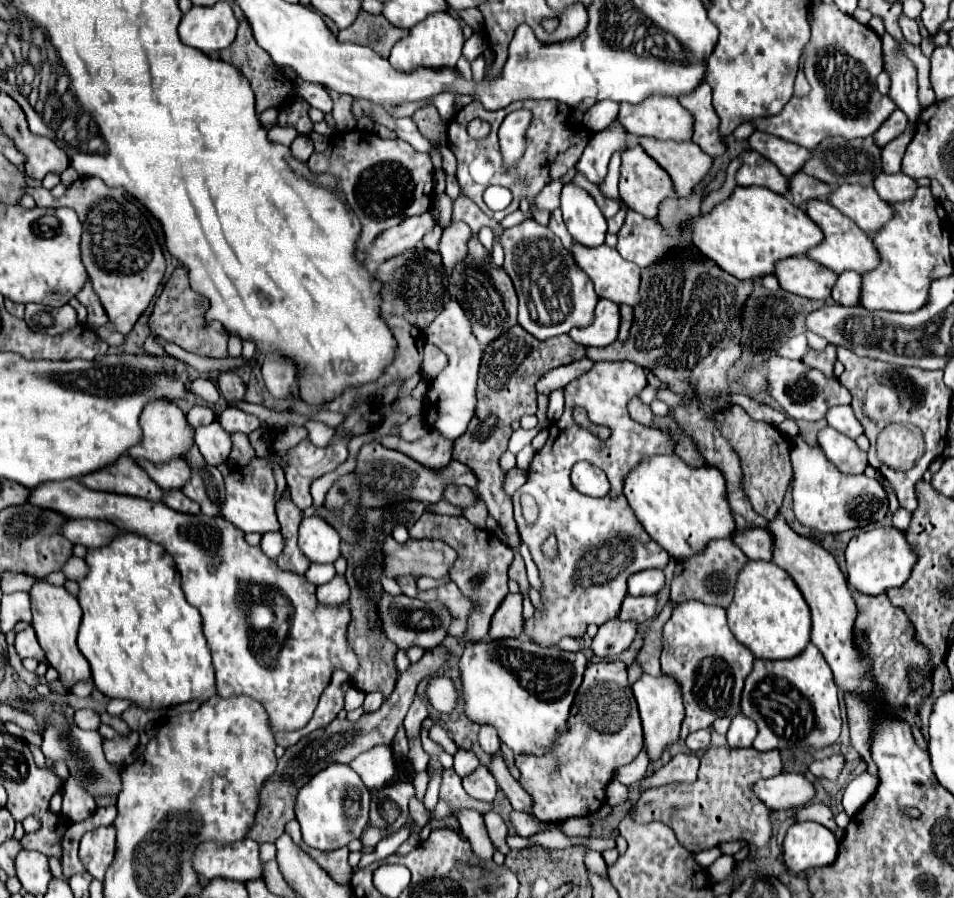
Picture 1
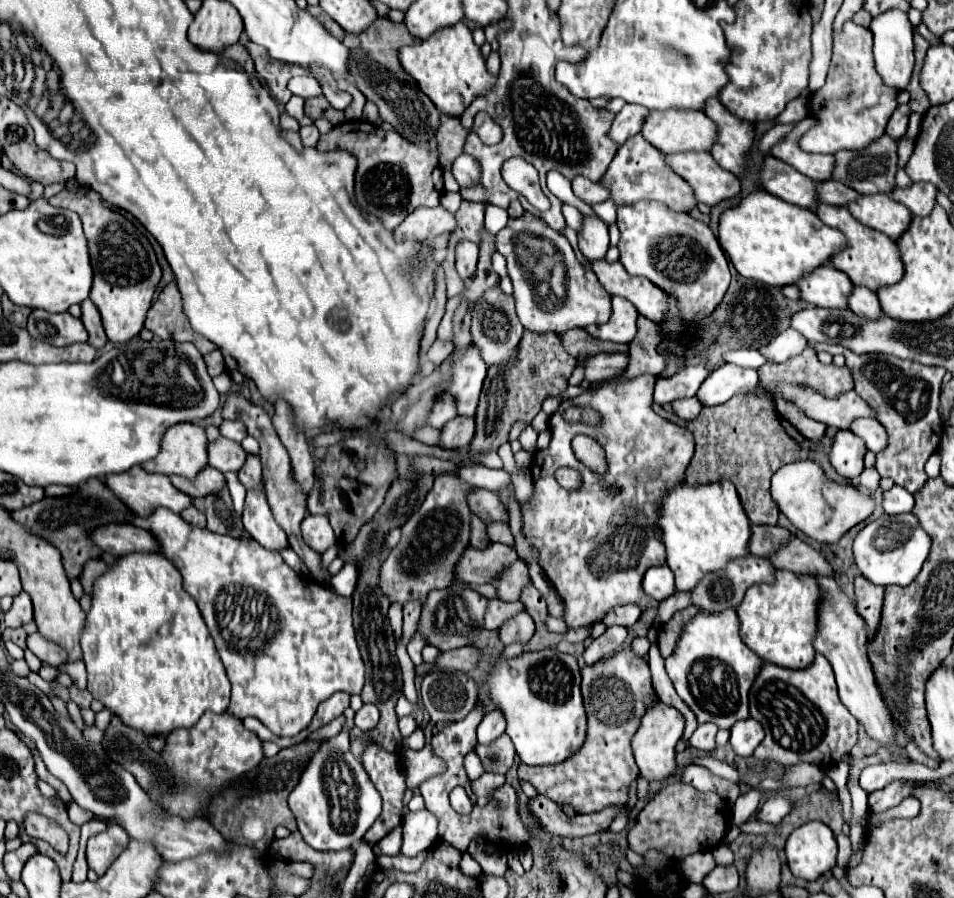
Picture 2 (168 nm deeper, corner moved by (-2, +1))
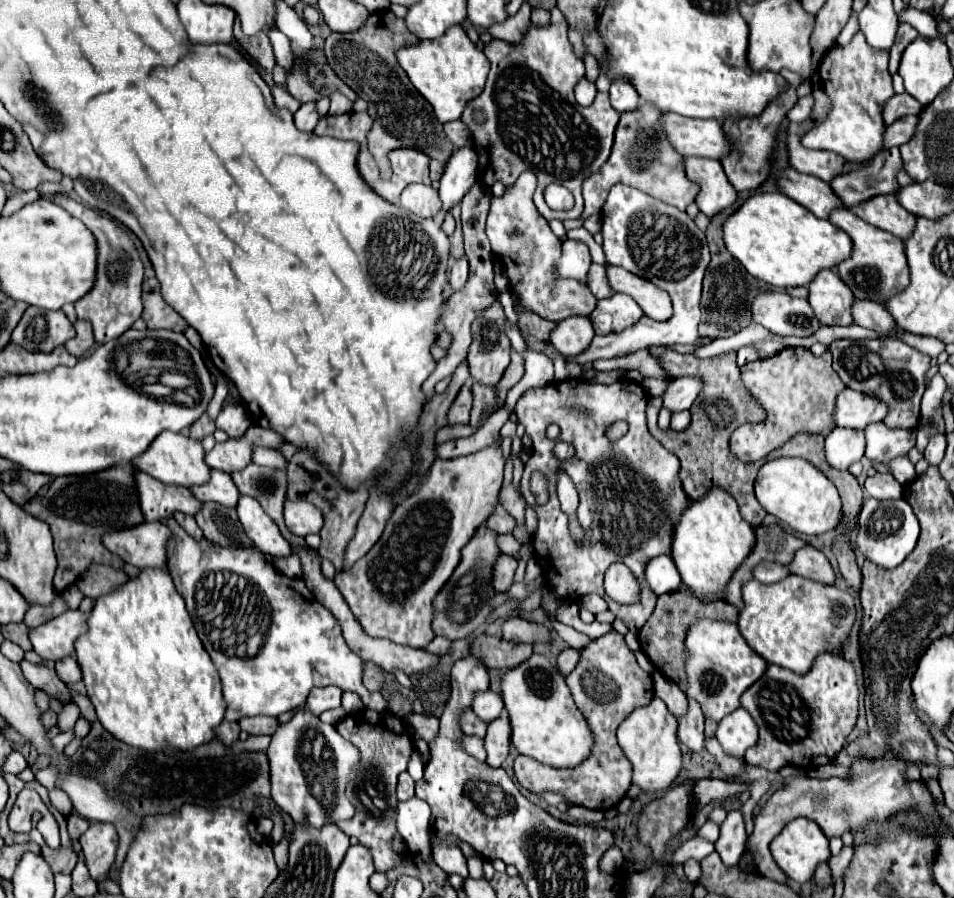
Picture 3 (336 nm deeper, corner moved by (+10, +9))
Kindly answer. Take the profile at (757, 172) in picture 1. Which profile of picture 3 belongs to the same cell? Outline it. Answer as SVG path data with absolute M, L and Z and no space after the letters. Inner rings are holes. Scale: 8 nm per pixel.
M788 168L786 172L782 172L778 184L786 196L790 196L792 200L796 200L804 208L808 208L818 218L826 220L832 210L846 208L842 204L842 200L832 192L828 182L824 182L816 176L800 174L794 168Z

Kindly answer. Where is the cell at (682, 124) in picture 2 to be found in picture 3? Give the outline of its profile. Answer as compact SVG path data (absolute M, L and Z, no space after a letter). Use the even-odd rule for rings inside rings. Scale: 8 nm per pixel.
M668 112L662 116L662 126L668 134L668 140L682 156L722 160L732 150L732 144L718 120L686 118Z

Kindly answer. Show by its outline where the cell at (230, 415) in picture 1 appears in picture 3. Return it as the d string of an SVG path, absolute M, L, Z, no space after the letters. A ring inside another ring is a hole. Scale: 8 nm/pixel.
M234 403L224 406L220 416L216 418L216 428L224 430L230 438L244 436L244 432L248 430L250 424L252 424L252 418L250 418L248 410L244 406L236 406Z

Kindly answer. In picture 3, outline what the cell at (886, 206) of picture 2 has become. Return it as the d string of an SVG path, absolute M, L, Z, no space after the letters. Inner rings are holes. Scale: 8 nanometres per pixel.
M892 194L870 198L860 206L852 206L850 212L854 212L864 222L874 224L876 228L882 228L902 240L906 240L916 228L916 216L904 210Z

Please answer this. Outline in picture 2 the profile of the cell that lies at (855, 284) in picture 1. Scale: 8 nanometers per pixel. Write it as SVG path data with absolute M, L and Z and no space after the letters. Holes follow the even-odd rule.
M854 286L848 296L848 308L854 314L860 314L862 318L878 318L882 316L880 302L876 292L868 290L866 286Z

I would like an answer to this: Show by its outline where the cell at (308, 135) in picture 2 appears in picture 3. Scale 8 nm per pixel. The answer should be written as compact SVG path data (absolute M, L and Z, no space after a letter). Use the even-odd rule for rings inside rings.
M308 102L308 104L302 104L300 110L294 114L294 122L296 122L296 128L302 130L302 132L312 132L318 124L320 116L316 112L316 102Z

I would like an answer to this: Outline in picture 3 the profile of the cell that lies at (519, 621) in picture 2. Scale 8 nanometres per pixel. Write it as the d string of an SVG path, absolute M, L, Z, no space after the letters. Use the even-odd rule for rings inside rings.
M520 616L510 618L502 626L502 636L504 640L510 642L524 642L524 644L534 644L534 642L550 642L550 630L544 624L536 624L530 620L524 620Z

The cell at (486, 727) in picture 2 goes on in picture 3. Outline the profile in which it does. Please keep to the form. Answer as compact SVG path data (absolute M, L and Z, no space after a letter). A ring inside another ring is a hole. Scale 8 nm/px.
M486 690L486 692L476 692L474 700L472 700L472 710L476 712L478 718L482 718L484 722L492 722L496 716L502 714L504 710L504 702L502 696L498 692Z

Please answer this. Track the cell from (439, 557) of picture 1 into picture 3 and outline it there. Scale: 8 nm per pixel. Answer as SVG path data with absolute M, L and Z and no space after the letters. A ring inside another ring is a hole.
M502 554L496 562L496 570L494 570L494 586L496 592L500 594L508 594L512 582L514 582L514 572L516 572L518 562L506 554Z

